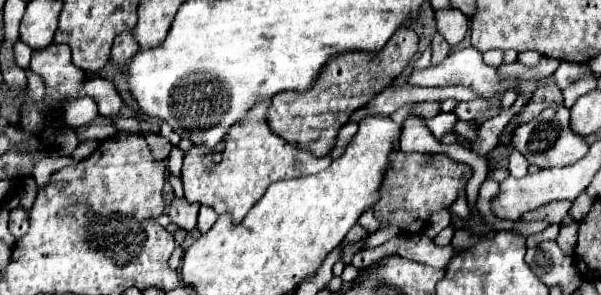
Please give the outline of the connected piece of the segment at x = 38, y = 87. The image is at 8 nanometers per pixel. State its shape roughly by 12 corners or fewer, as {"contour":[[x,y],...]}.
{"contour":[[30,69],[28,89],[36,101],[44,95],[44,81]]}

